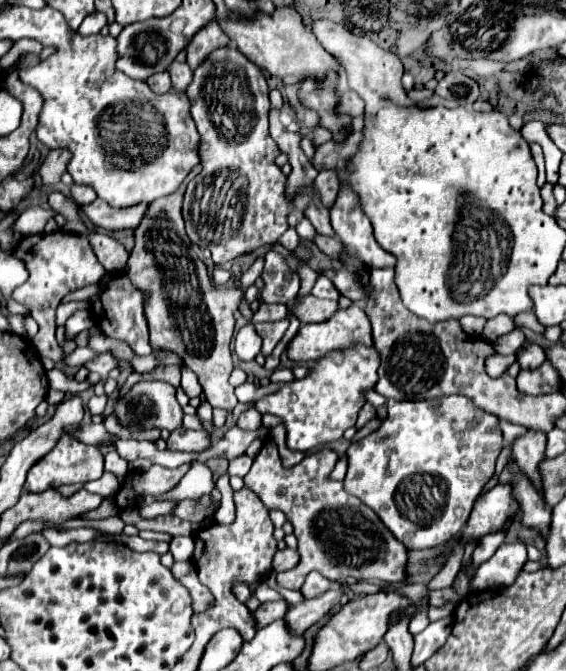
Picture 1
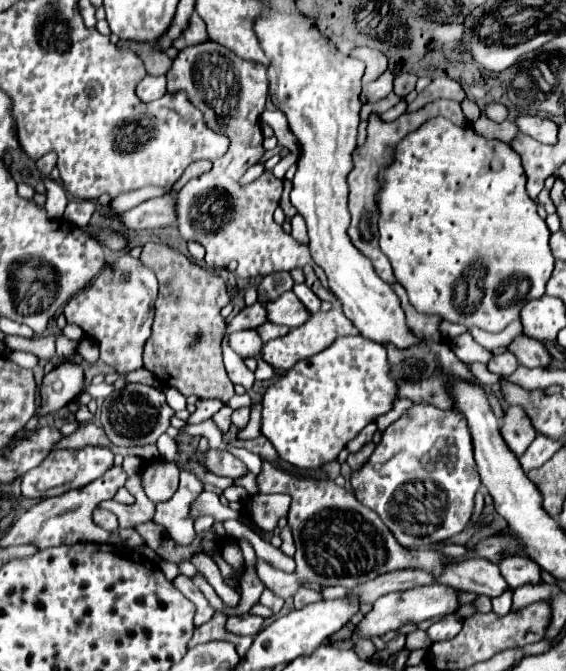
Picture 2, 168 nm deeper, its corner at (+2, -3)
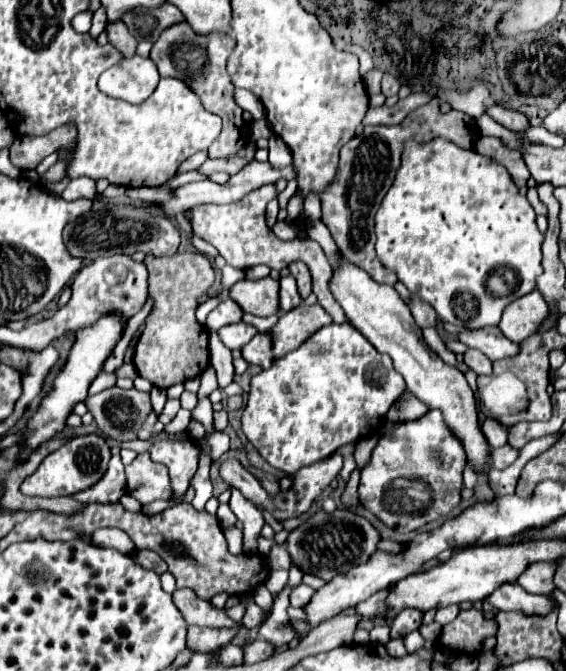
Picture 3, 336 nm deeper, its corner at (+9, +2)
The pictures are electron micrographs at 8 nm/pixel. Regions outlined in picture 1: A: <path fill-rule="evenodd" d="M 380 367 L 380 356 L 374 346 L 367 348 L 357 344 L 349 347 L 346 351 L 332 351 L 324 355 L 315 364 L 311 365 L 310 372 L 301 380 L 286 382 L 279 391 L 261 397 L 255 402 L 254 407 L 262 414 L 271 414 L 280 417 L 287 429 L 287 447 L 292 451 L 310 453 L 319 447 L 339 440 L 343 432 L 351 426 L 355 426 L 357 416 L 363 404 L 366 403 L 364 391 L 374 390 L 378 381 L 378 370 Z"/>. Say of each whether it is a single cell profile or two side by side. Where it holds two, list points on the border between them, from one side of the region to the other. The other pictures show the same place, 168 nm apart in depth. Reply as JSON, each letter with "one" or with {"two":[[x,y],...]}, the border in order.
{"A":"one"}

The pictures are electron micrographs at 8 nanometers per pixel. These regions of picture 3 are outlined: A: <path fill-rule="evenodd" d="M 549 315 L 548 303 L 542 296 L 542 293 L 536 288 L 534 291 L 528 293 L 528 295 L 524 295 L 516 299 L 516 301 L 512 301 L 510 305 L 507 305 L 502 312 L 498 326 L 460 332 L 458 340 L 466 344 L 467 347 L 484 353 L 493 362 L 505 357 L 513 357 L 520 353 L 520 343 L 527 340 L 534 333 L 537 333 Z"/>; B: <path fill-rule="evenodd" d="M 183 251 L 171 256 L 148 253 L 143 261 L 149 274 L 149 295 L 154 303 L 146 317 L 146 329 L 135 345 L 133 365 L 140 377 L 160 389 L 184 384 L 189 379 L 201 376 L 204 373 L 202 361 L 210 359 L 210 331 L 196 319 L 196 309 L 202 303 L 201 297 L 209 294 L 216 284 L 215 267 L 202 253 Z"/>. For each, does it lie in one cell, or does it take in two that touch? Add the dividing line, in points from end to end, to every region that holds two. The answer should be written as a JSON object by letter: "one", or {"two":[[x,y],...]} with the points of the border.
{"A":{"two":[[498,326],[506,336],[519,344]]},"B":"one"}

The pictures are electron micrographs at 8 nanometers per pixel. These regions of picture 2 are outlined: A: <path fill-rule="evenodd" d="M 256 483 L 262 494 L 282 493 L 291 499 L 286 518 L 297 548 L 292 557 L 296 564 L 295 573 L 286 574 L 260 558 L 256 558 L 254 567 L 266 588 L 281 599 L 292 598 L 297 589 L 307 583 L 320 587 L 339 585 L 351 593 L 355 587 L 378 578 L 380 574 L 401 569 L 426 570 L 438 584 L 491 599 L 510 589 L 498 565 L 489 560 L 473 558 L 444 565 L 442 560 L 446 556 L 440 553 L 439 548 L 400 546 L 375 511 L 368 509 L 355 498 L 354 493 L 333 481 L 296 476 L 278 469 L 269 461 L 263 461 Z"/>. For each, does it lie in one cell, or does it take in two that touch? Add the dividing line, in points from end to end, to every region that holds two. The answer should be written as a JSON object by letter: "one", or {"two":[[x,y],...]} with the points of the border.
{"A":"one"}

